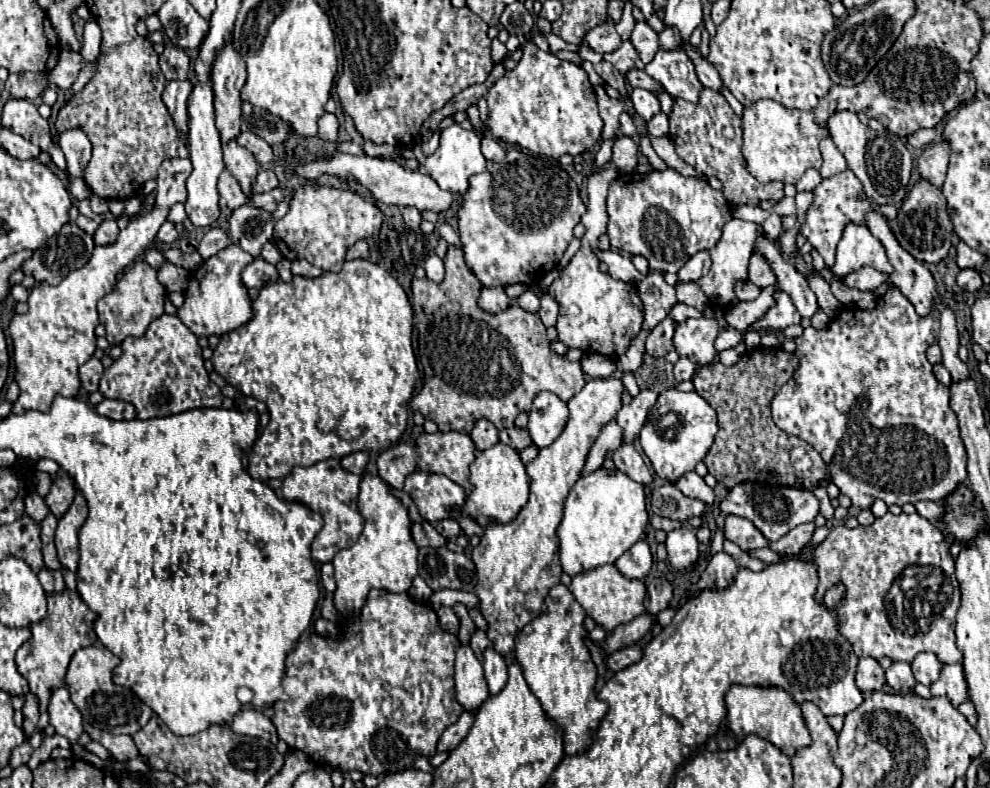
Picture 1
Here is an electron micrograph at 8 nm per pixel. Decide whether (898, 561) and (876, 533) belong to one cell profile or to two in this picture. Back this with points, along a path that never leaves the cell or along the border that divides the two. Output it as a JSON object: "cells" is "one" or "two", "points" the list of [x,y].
{"cells":"one","points":[[883,547]]}

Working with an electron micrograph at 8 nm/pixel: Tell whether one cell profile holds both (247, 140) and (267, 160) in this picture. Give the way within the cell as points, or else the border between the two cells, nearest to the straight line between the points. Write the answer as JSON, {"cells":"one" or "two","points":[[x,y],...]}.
{"cells":"one","points":[[262,145]]}

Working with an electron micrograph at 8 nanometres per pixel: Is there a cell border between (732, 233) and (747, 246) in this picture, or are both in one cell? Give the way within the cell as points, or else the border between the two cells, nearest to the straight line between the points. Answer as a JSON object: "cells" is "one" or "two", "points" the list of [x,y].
{"cells":"one","points":[[744,247]]}

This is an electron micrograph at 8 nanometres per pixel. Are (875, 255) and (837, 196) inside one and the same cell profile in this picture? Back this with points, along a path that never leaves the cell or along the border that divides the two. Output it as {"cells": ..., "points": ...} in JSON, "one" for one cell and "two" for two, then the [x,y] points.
{"cells":"two","points":[[828,267],[833,266],[835,263],[836,247],[845,228],[849,224],[867,225]]}

